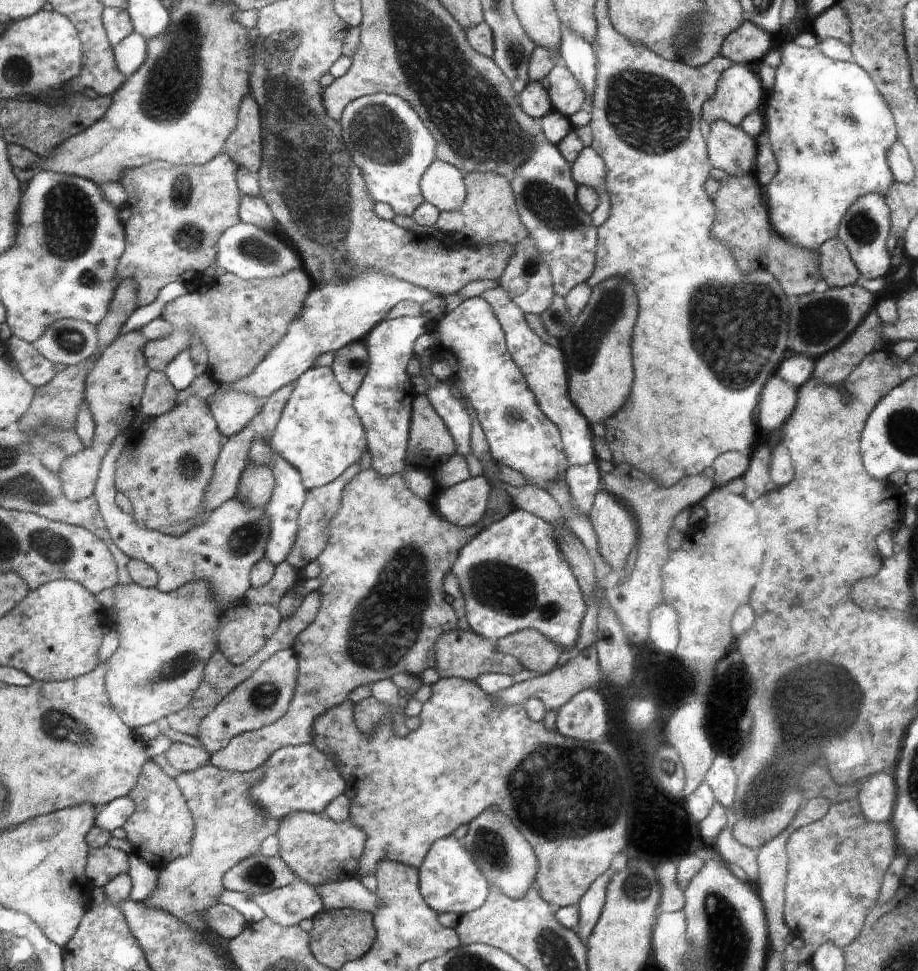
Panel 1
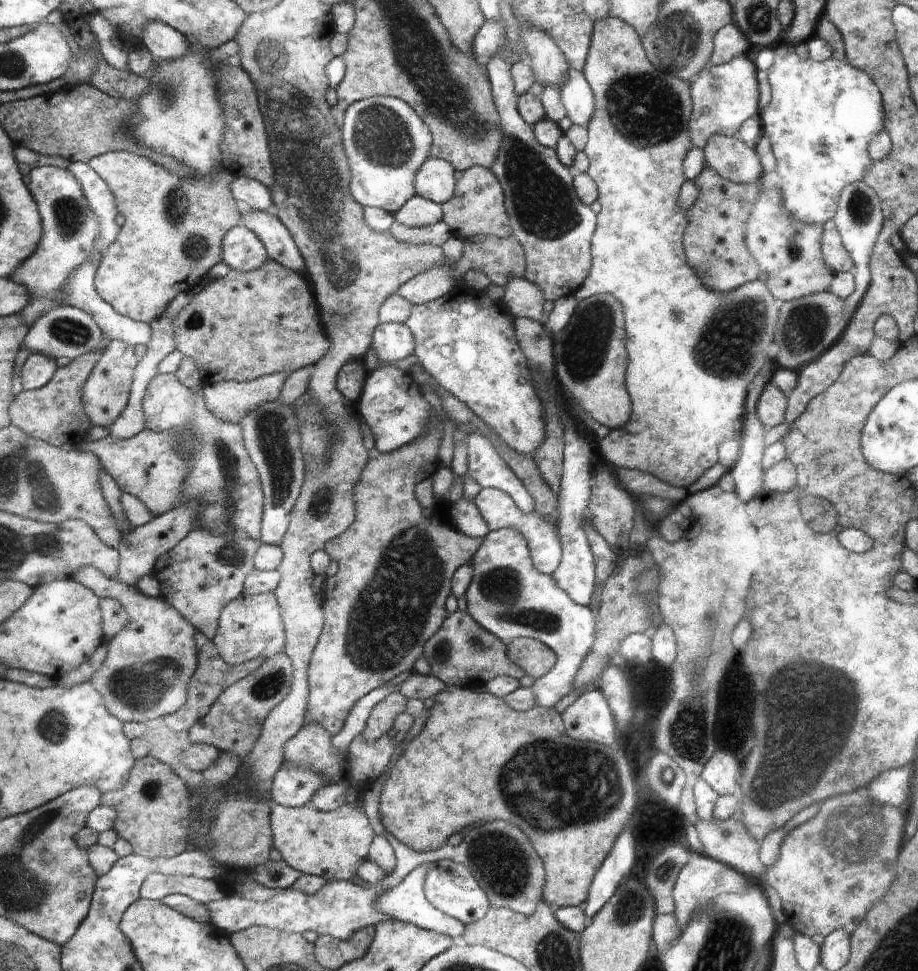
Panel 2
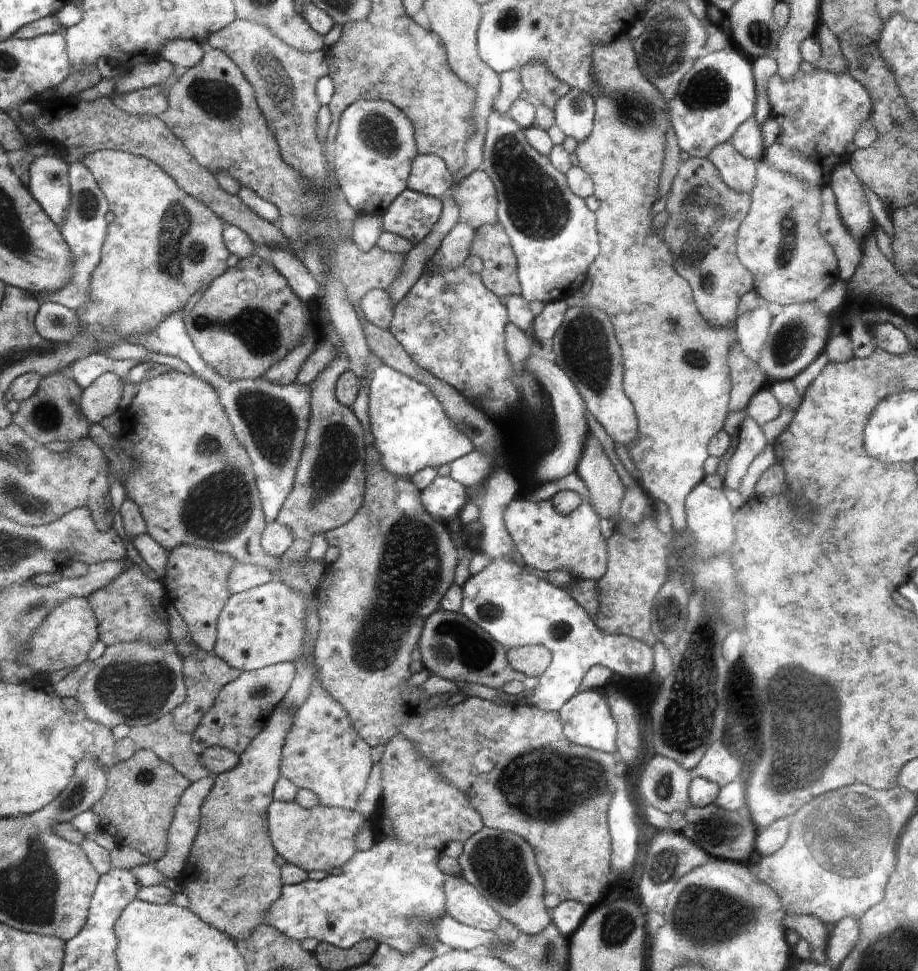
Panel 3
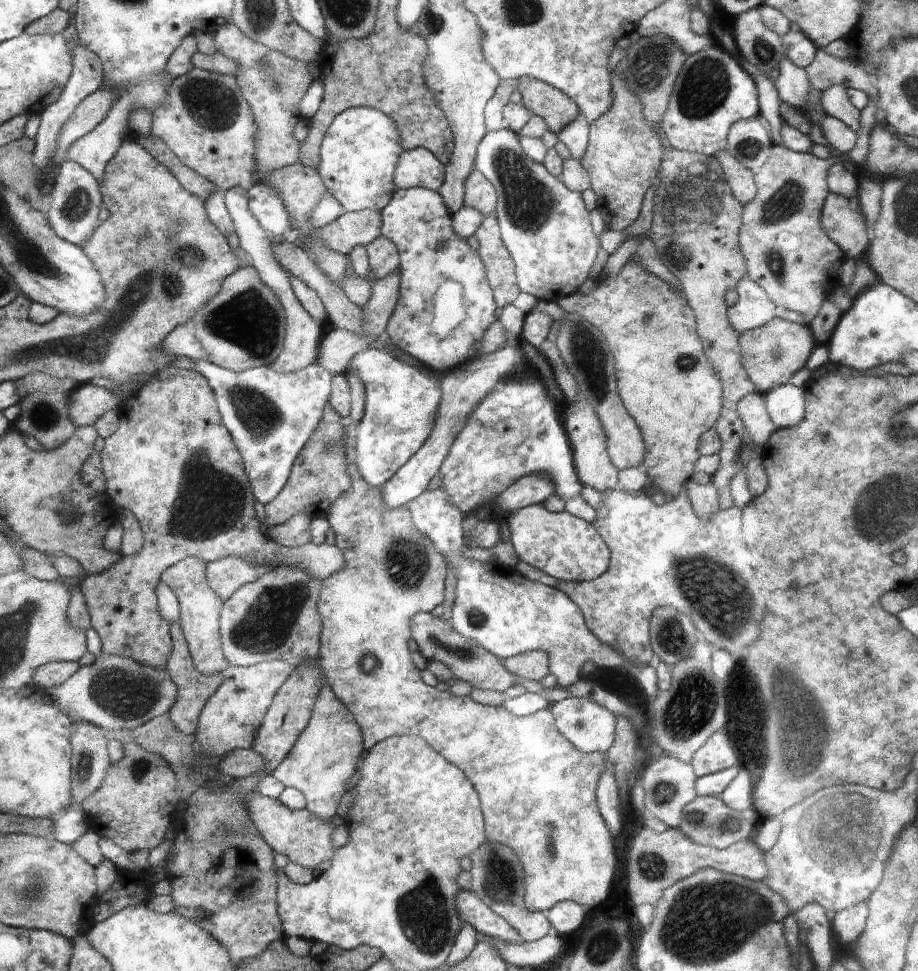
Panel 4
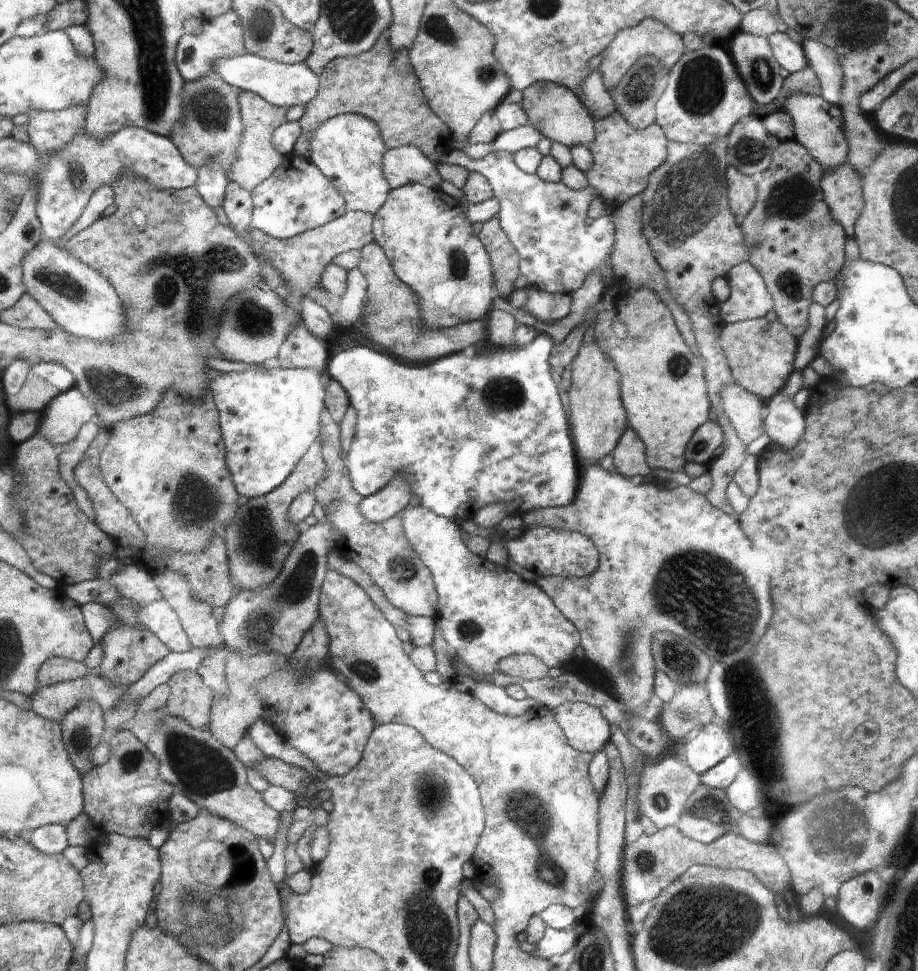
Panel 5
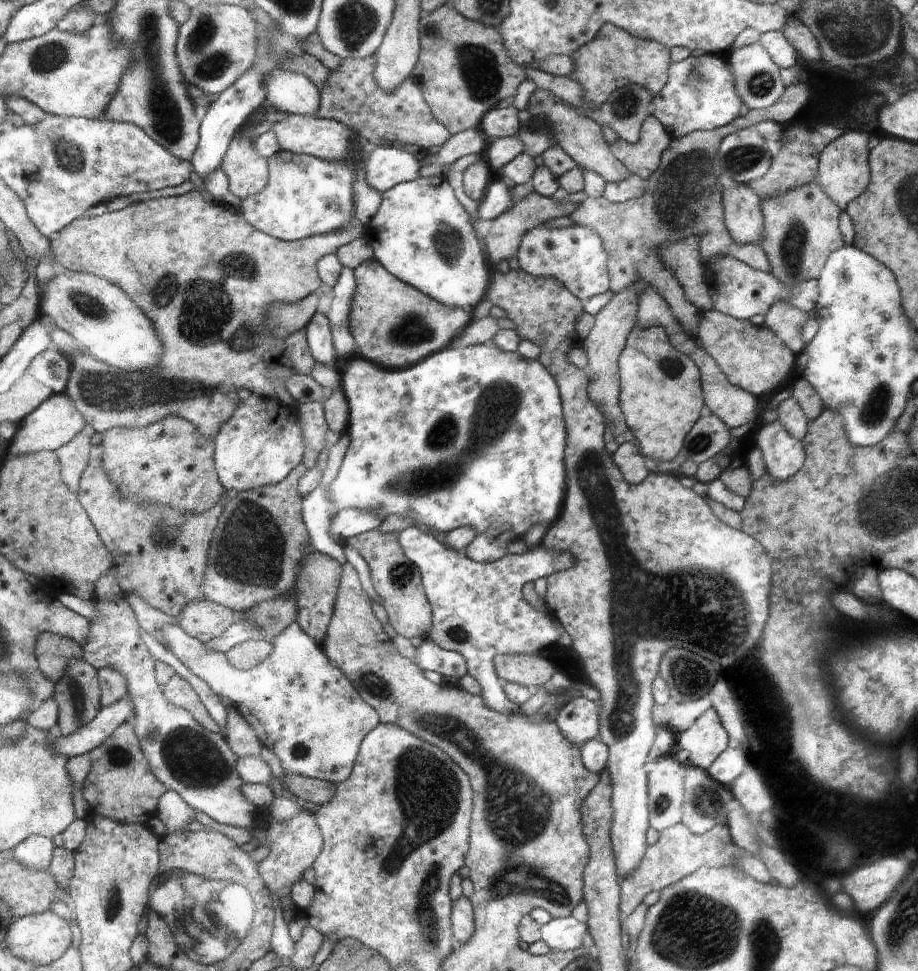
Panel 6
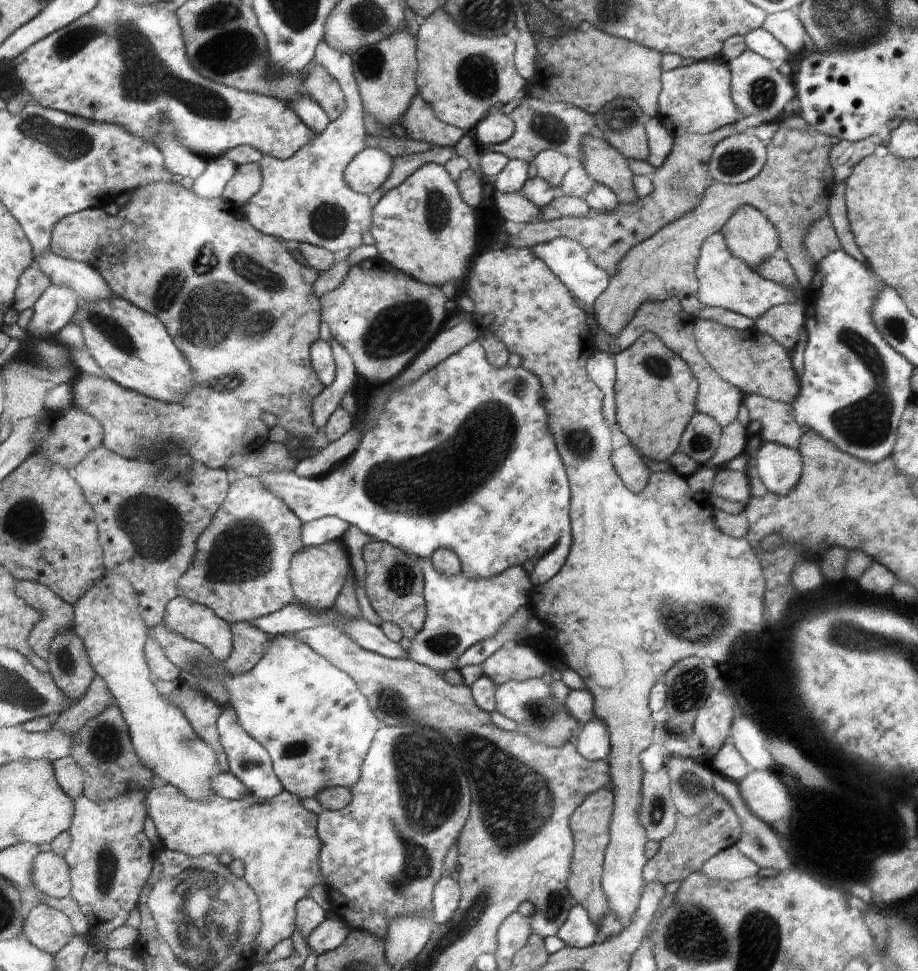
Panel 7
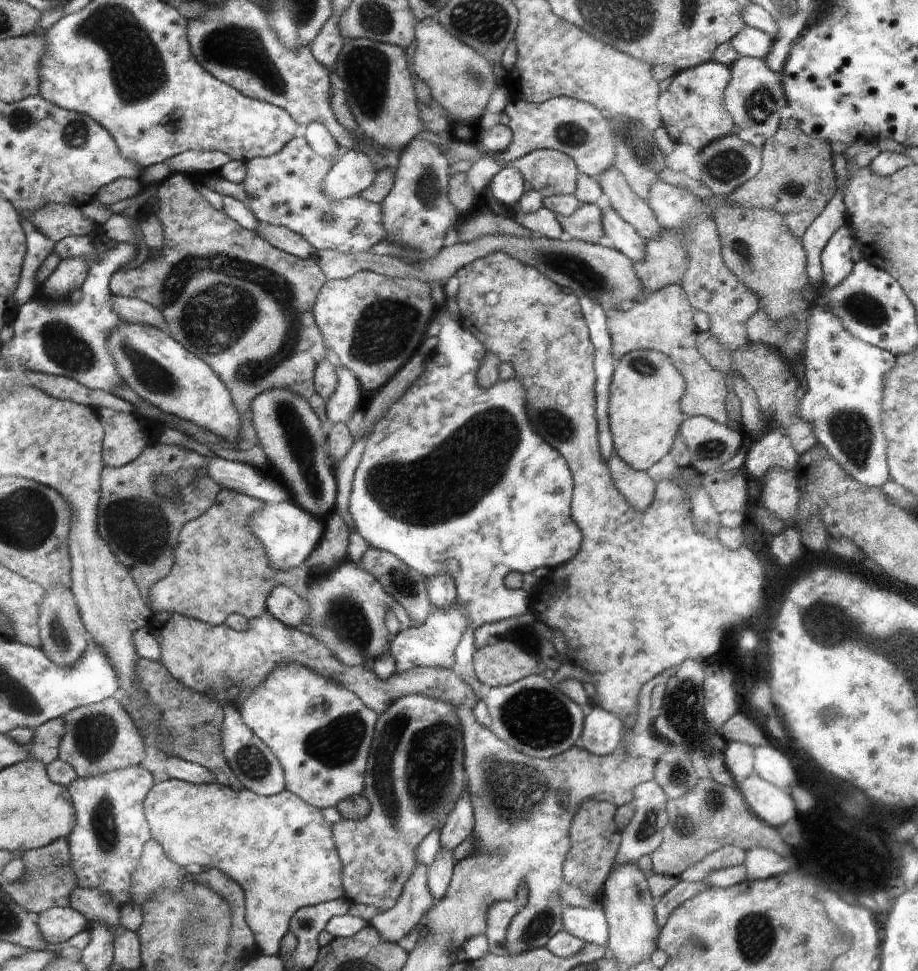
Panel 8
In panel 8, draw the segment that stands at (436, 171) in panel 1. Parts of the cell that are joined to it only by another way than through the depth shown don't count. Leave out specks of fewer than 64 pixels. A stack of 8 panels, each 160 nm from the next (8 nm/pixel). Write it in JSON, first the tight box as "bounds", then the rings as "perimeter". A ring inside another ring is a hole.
{"bounds":[324,149,377,201],"perimeter":[[[347,149],[324,177],[324,193],[337,201],[360,196],[376,180],[377,172],[375,162],[365,152]]]}

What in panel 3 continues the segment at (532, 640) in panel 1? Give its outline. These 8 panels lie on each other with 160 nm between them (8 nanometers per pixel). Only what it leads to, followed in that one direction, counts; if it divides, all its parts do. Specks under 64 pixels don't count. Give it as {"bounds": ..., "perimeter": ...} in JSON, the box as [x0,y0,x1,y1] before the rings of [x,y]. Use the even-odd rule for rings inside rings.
{"bounds":[506,645,552,678],"perimeter":[[[524,645],[506,652],[510,666],[527,677],[542,678],[552,662],[552,653],[542,645]]]}

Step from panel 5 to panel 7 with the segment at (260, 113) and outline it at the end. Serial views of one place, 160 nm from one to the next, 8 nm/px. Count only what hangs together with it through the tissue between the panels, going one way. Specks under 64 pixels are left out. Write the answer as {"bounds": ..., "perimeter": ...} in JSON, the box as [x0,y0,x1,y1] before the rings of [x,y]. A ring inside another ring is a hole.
{"bounds":[221,163,263,206],"perimeter":[[[258,163],[238,165],[233,177],[226,183],[221,198],[243,206],[261,189],[262,183],[263,172]]]}

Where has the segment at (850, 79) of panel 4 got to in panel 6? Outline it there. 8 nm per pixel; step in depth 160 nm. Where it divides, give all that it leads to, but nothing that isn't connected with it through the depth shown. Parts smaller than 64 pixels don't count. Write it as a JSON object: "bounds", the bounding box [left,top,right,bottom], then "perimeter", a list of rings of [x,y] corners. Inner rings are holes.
{"bounds":[569,81,810,342],"perimeter":[[[795,81],[780,99],[765,109],[746,110],[738,120],[720,127],[718,130],[694,131],[683,137],[676,137],[661,155],[661,164],[646,180],[646,187],[638,198],[623,203],[614,203],[607,198],[586,199],[569,216],[576,224],[591,228],[597,232],[609,249],[609,274],[612,276],[612,290],[621,293],[630,285],[645,281],[652,285],[670,304],[673,313],[690,337],[698,342],[697,330],[704,311],[698,310],[685,295],[681,281],[675,272],[665,263],[661,255],[663,245],[685,241],[692,235],[699,238],[700,260],[705,265],[715,255],[730,255],[744,261],[761,271],[770,270],[769,260],[763,248],[756,243],[735,241],[725,225],[722,185],[718,180],[721,163],[718,149],[726,136],[746,127],[756,126],[762,121],[774,121],[781,126],[797,118],[802,108],[808,105],[810,87],[804,82]]]}

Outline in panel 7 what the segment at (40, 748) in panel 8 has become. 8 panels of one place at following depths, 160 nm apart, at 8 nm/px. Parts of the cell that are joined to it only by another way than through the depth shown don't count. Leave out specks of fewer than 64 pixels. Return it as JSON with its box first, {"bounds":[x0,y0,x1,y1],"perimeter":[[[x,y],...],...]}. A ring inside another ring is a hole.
{"bounds":[54,677,116,731],"perimeter":[[[96,677],[85,699],[82,699],[80,703],[69,709],[66,708],[61,714],[56,715],[54,727],[65,731],[78,731],[89,720],[102,714],[110,705],[116,704],[109,692],[109,685],[106,684],[104,679]]]}

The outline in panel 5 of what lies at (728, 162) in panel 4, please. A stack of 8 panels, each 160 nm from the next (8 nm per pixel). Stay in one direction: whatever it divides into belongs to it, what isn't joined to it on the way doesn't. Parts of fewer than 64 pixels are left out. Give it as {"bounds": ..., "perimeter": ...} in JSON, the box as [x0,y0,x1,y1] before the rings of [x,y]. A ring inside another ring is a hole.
{"bounds":[728,166,757,220],"perimeter":[[[734,166],[728,168],[729,209],[738,220],[748,215],[757,204],[757,178],[746,176]]]}

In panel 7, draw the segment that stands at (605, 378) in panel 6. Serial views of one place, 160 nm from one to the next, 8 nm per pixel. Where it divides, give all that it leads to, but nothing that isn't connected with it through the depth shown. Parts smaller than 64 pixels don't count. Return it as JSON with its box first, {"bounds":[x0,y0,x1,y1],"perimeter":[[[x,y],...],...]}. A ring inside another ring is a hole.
{"bounds":[594,114,838,337],"perimeter":[[[793,114],[780,120],[778,130],[773,134],[767,145],[767,161],[762,170],[746,182],[729,185],[726,183],[712,182],[701,203],[686,216],[674,221],[672,224],[661,228],[649,239],[643,240],[632,248],[621,260],[616,273],[609,277],[609,288],[596,300],[594,316],[599,328],[608,333],[609,337],[617,337],[632,322],[634,315],[646,302],[663,301],[670,297],[676,297],[681,301],[683,309],[688,314],[698,316],[704,305],[698,300],[697,292],[700,290],[700,281],[697,277],[697,260],[700,258],[702,246],[710,235],[720,232],[721,228],[729,222],[730,218],[742,208],[750,205],[765,213],[772,223],[777,227],[780,234],[780,252],[792,266],[797,281],[804,288],[813,282],[816,277],[816,268],[813,258],[805,248],[806,236],[813,224],[821,219],[821,216],[828,215],[826,212],[826,194],[832,192],[834,186],[833,165],[830,162],[830,152],[838,138],[831,138],[827,134],[812,130],[804,132],[804,142],[798,144],[798,118],[800,114]]]}

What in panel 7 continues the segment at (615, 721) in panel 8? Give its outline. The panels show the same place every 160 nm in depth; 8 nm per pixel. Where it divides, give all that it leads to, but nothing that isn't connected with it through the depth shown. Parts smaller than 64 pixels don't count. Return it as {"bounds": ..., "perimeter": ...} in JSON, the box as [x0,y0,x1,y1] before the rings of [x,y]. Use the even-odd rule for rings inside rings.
{"bounds":[577,717,610,761],"perimeter":[[[594,717],[582,727],[578,736],[577,751],[589,761],[607,761],[610,741],[604,723]]]}

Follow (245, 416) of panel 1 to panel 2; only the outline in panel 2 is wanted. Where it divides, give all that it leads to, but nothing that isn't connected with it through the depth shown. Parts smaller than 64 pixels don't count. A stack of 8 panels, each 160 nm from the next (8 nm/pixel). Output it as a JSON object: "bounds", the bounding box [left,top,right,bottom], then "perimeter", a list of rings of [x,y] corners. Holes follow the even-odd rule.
{"bounds":[205,372,288,425],"perimeter":[[[279,372],[251,381],[205,383],[205,404],[218,418],[238,425],[251,410],[279,398],[288,373]]]}

